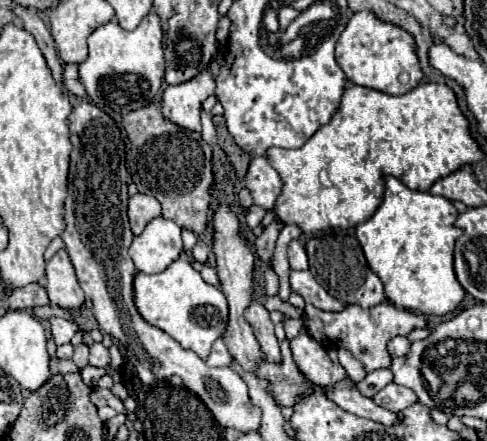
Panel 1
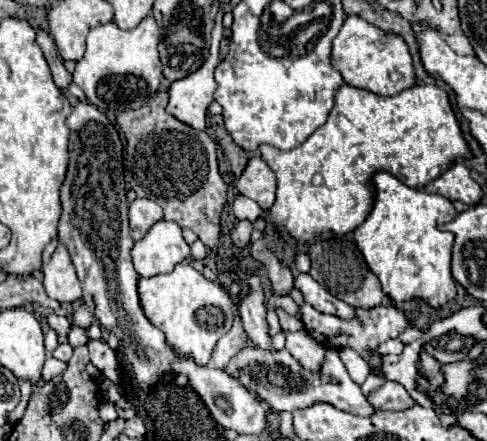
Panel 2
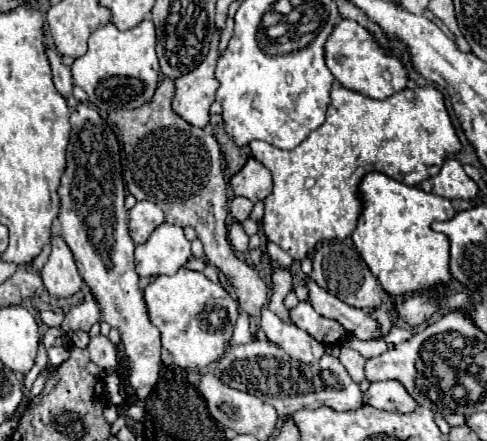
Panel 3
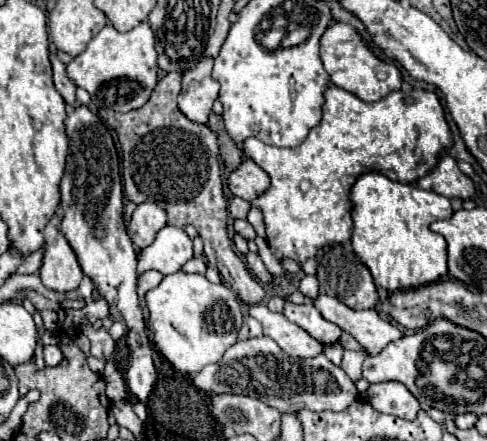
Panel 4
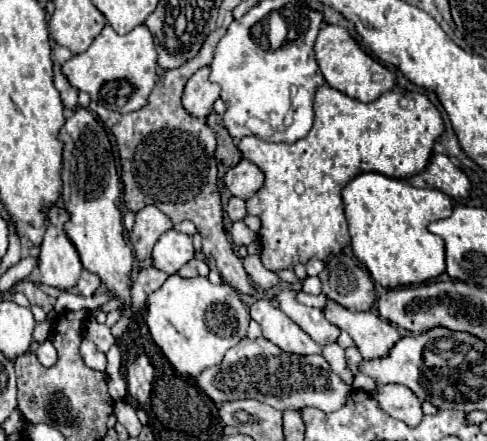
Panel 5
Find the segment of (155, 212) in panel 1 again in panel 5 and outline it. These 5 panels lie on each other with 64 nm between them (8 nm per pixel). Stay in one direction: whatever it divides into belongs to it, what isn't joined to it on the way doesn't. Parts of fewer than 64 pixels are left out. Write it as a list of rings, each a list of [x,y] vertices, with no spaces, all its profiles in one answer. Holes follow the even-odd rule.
[[[146,206],[136,212],[136,224],[130,232],[130,244],[134,246],[134,256],[138,262],[150,260],[156,240],[172,228],[172,222],[156,206]]]

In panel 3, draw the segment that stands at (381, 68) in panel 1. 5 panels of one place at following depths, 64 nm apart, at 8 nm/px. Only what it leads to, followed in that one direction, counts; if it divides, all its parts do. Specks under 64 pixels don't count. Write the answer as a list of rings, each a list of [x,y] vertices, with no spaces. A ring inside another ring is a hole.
[[[340,20],[334,26],[332,34],[326,40],[324,52],[326,52],[328,70],[348,90],[360,92],[362,96],[368,96],[374,100],[384,100],[406,88],[408,72],[404,64],[398,58],[386,56],[384,50],[374,42],[372,34],[352,20]]]

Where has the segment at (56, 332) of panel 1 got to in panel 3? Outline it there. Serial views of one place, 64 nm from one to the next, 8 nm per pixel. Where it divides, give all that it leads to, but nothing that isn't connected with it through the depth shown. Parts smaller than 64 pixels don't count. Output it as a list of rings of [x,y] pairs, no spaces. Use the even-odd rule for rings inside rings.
[[[40,310],[40,320],[46,324],[46,326],[56,326],[60,328],[62,320],[64,320],[64,314],[62,312],[52,312],[52,310]]]

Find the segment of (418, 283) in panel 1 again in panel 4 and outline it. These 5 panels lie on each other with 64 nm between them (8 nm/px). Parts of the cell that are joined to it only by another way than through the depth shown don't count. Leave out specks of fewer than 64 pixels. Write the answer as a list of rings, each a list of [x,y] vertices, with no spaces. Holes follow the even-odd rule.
[[[368,172],[350,188],[350,202],[354,222],[352,248],[384,290],[416,288],[448,274],[446,240],[428,228],[432,222],[452,216],[446,196],[416,188],[416,184],[390,180],[380,172]]]

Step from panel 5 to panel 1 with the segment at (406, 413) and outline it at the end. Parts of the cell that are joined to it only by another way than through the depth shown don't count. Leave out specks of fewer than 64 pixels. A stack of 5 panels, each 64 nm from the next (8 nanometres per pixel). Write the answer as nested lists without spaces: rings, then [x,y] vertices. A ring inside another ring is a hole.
[[[394,382],[384,386],[372,400],[376,404],[380,404],[382,408],[388,408],[390,412],[400,412],[400,410],[412,406],[414,402],[418,402],[416,394],[410,388],[404,388],[404,386],[394,384]]]

